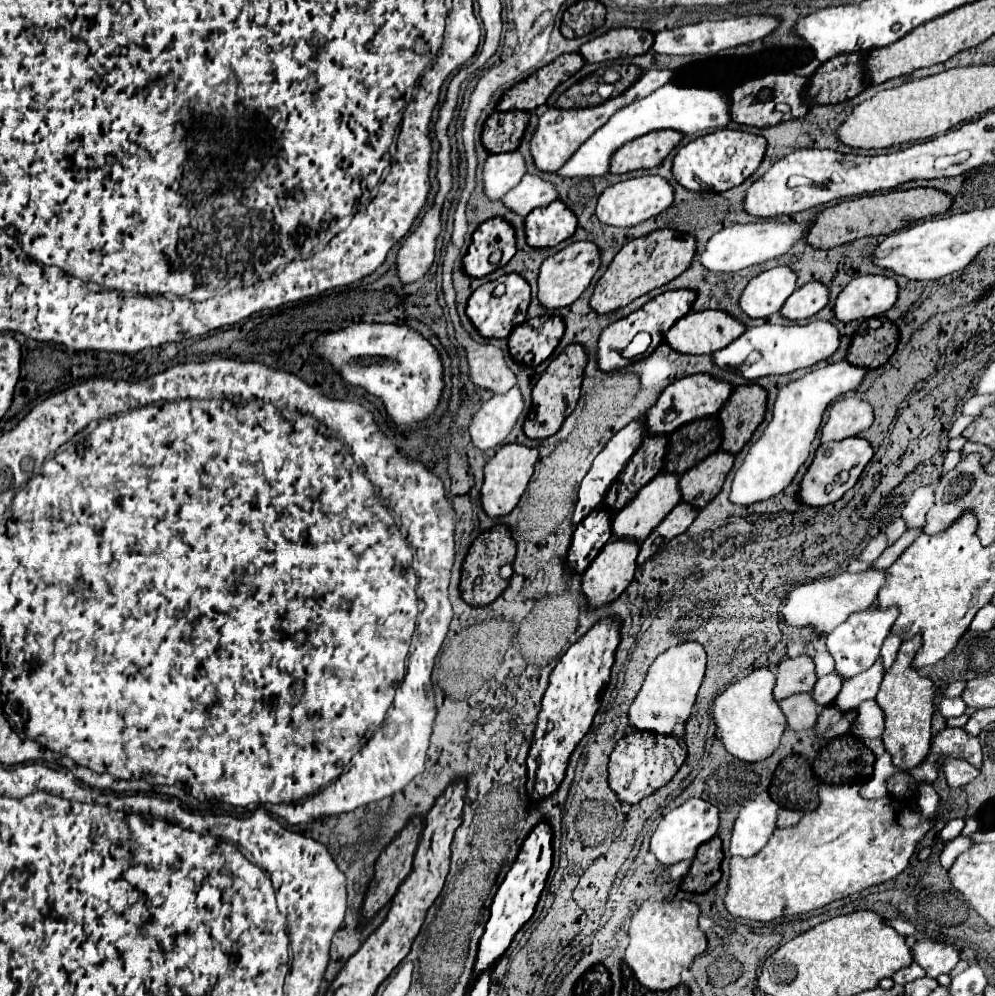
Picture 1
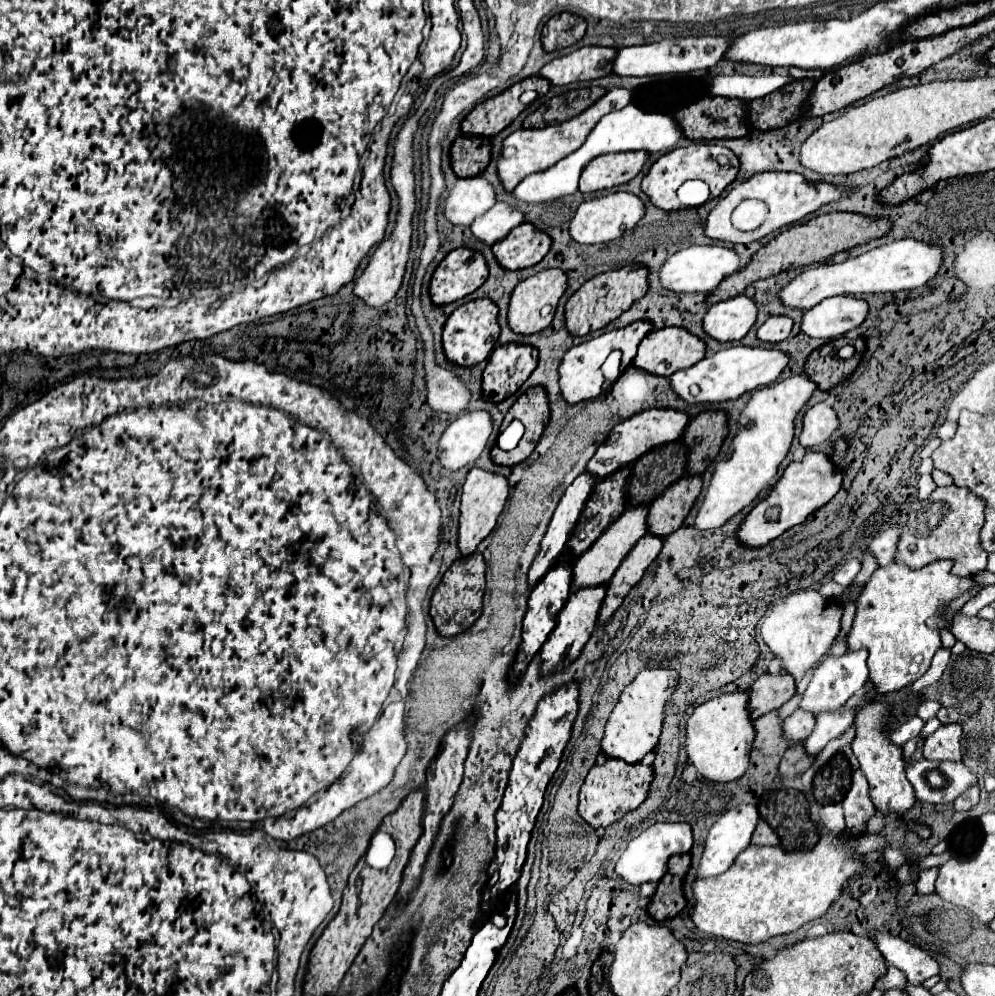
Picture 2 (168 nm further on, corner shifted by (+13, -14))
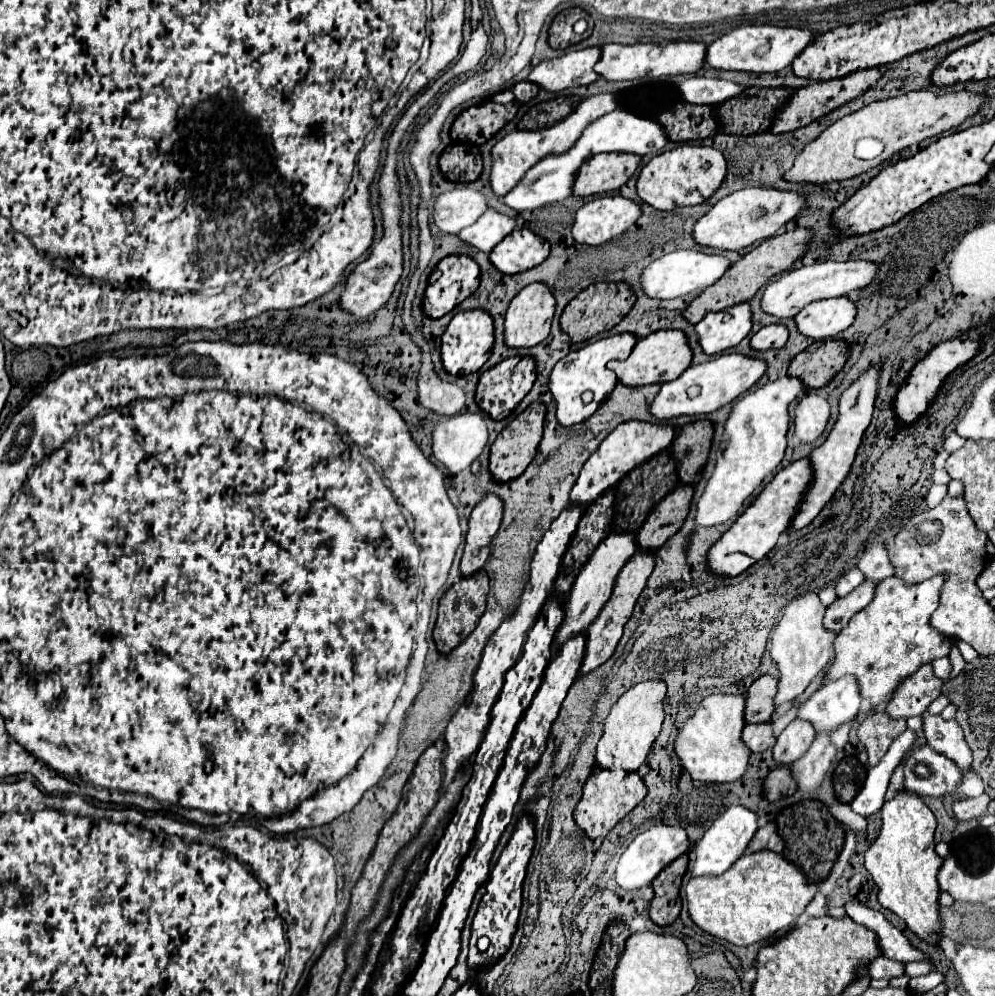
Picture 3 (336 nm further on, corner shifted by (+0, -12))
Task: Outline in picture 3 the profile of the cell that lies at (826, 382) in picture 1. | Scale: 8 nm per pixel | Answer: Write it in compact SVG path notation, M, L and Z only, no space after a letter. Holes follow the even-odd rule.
M784 376L776 382L768 382L766 386L744 394L744 398L736 400L730 418L726 422L728 448L718 458L714 474L710 476L702 498L698 500L696 522L700 526L718 526L728 518L736 516L746 498L750 498L764 478L772 476L784 458L788 446L788 430L790 430L790 414L788 406L796 400L796 396L804 390L804 382L800 378Z

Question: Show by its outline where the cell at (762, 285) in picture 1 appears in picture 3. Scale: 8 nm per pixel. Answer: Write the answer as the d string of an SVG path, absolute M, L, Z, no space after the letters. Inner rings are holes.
M750 302L724 308L720 312L706 314L698 324L696 332L706 354L718 354L738 346L752 330L752 308Z

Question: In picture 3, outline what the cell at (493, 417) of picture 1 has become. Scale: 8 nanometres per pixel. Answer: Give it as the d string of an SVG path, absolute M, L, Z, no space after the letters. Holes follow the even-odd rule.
M466 412L442 420L434 430L434 456L452 472L472 466L488 444L488 426L482 412Z

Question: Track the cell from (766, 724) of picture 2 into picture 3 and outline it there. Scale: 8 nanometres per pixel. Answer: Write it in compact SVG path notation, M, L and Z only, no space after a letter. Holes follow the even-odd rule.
M760 722L760 724L748 724L742 732L742 740L750 746L752 752L764 752L774 746L776 736L772 722Z

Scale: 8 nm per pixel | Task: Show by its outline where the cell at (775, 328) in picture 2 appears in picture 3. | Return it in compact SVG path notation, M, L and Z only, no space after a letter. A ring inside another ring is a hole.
M770 324L770 326L764 326L762 330L758 330L758 332L752 336L750 344L752 344L752 348L756 348L756 350L782 348L782 346L786 344L788 336L790 336L790 332L788 332L788 328L786 328L784 324Z

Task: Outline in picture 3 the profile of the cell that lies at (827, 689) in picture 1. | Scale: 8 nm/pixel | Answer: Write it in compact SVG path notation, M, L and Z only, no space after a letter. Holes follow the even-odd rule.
M792 720L784 732L778 736L778 742L774 746L774 760L778 760L778 764L792 764L796 762L800 756L804 756L804 752L810 748L812 740L816 738L816 730L812 726L812 722L806 720Z

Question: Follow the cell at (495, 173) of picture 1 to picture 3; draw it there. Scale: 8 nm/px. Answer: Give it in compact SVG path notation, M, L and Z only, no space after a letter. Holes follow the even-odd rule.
M458 186L452 192L444 192L434 202L434 222L446 234L458 234L462 228L474 224L488 210L488 198L484 192Z

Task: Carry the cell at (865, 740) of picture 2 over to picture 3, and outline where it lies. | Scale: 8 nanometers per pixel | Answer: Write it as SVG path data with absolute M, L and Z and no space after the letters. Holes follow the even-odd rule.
M900 790L896 792L896 796L888 802L884 802L882 806L882 828L880 828L880 836L878 840L868 848L866 852L866 868L872 874L876 886L880 888L878 892L878 902L882 908L892 910L896 916L900 916L908 928L918 934L920 938L936 944L940 940L940 916L938 916L938 882L936 882L936 874L944 862L944 858L940 858L934 852L934 830L936 830L936 818L930 812L930 808L920 800L918 794L908 792L908 790Z

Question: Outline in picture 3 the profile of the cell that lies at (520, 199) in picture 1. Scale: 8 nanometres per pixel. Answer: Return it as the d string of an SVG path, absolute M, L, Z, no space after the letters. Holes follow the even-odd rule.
M490 208L490 210L486 210L486 214L482 214L482 218L476 224L472 224L472 226L464 228L462 232L458 232L458 236L466 244L472 244L482 252L492 252L492 248L504 236L514 232L516 228L518 228L516 218L506 216L506 214Z

